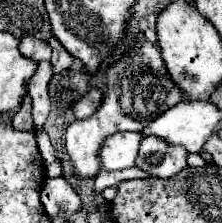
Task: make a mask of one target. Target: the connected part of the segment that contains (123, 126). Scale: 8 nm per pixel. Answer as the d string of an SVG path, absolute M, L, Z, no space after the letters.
M138 34L136 40L138 44L130 48L120 62L112 64L106 70L108 88L98 112L92 118L76 120L66 128L66 150L72 160L70 176L78 178L78 182L94 180L98 172L102 172L102 162L98 162L98 146L102 146L102 142L106 142L110 134L124 130L142 132L150 122L154 122L154 118L158 118L158 114L166 112L170 106L176 106L176 102L184 98L184 94L170 80L156 46L150 44L142 34Z

